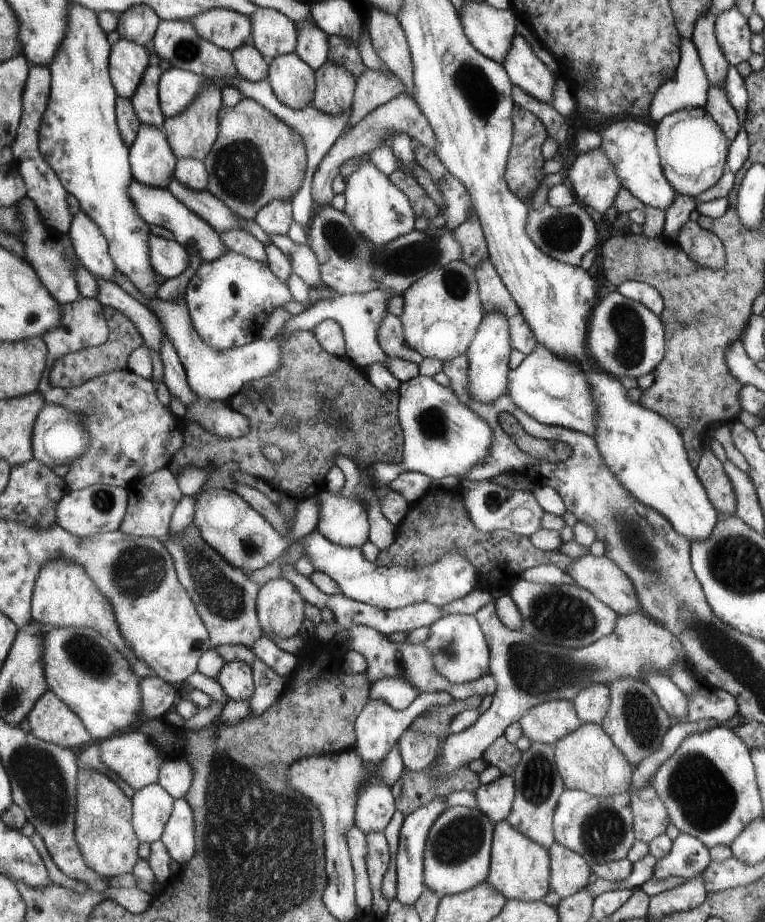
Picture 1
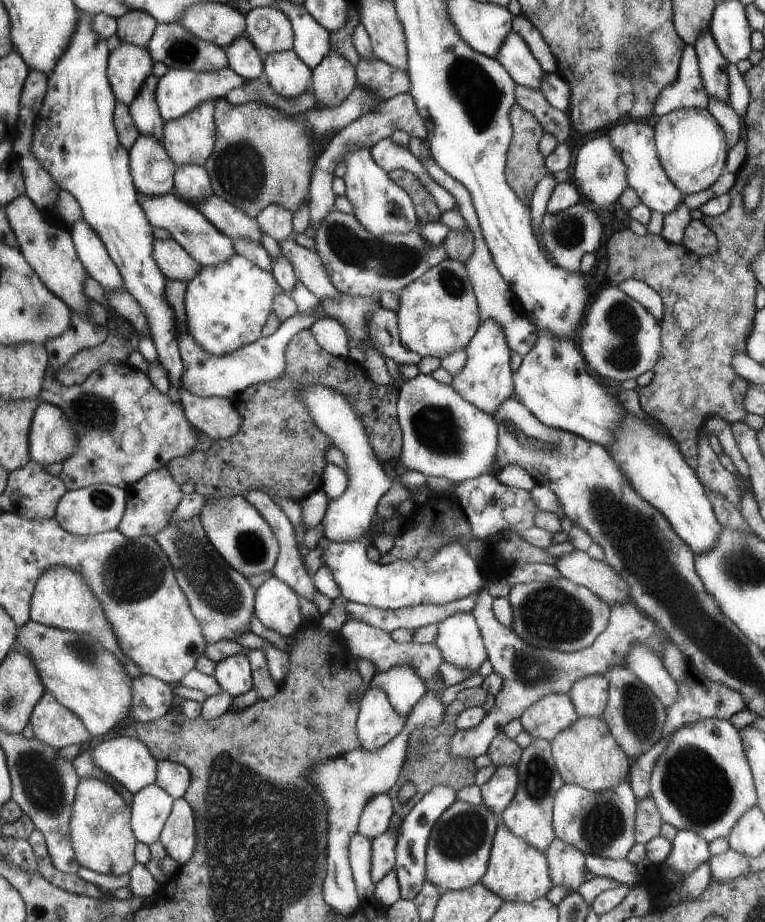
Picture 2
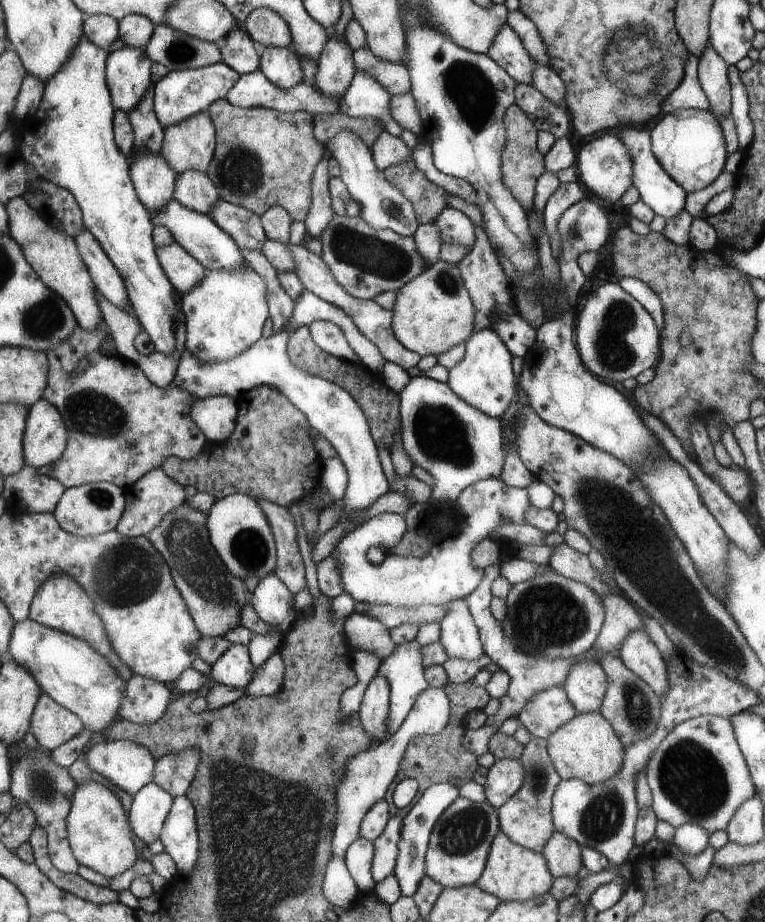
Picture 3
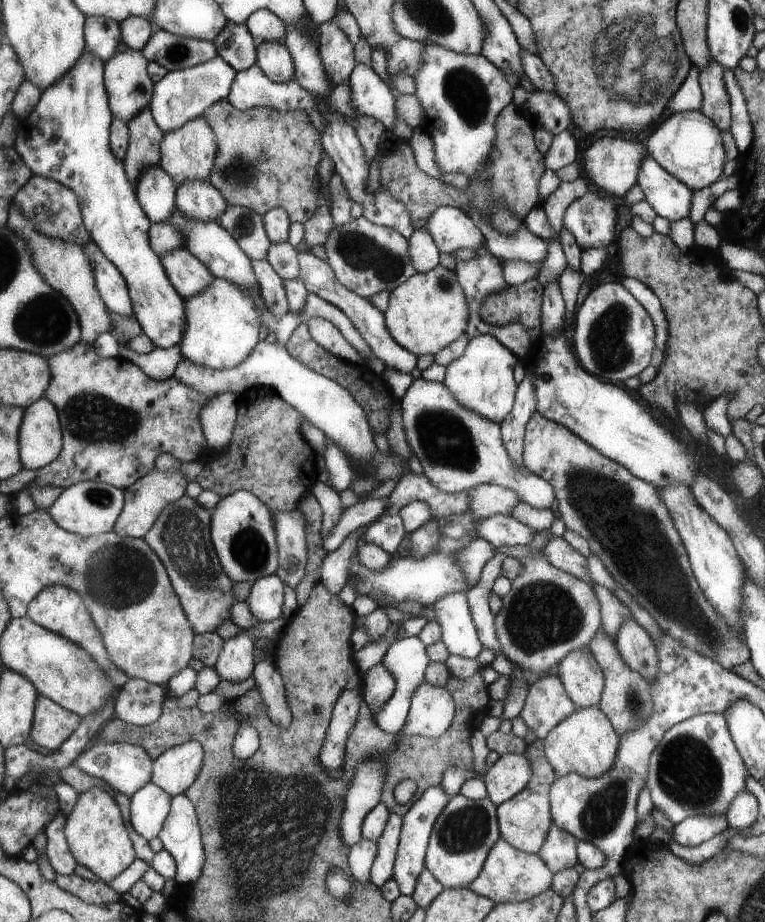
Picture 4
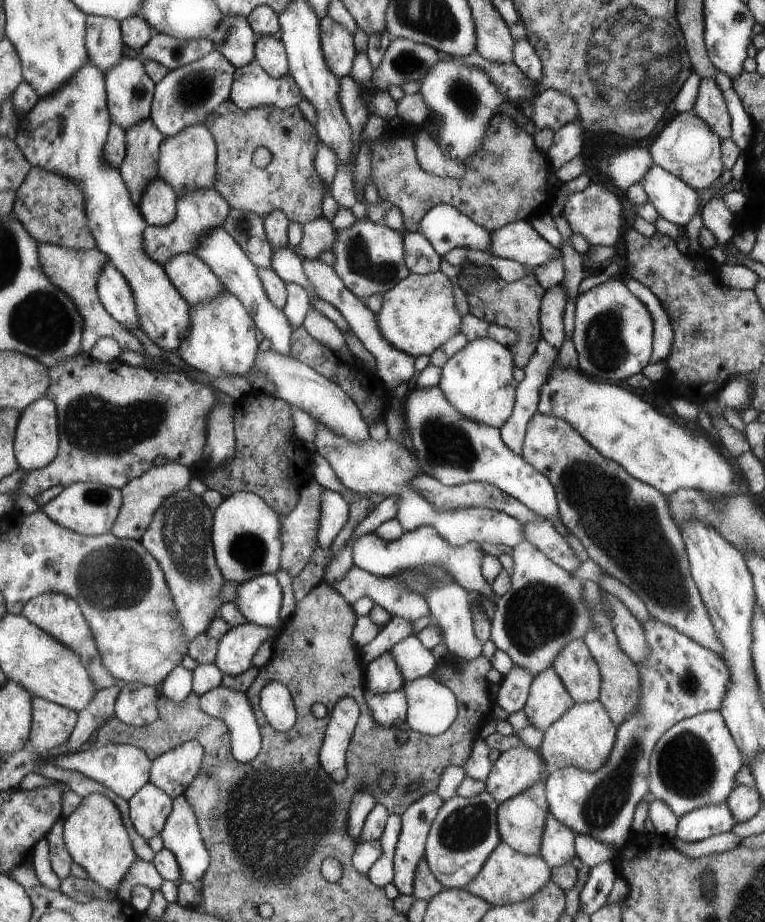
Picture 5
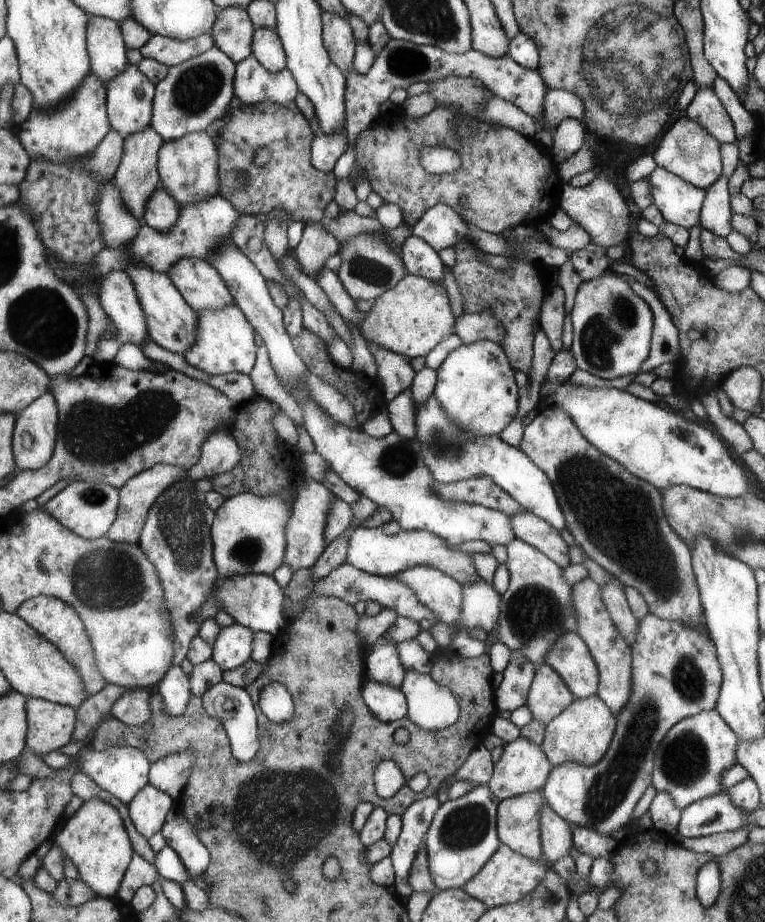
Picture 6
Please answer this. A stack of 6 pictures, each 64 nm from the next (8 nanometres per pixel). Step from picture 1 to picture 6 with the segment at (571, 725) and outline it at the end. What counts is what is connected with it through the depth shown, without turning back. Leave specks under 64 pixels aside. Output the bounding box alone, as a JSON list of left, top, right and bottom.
[525,664,574,725]

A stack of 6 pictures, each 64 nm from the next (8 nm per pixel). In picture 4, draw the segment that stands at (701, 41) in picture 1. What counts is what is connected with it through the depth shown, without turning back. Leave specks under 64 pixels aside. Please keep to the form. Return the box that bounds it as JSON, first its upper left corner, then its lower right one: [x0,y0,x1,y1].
[698,60,731,133]

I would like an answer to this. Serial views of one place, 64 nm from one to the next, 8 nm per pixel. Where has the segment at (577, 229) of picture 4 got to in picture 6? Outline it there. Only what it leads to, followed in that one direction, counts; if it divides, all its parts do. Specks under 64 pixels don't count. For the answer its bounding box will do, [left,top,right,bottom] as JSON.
[561,175,627,248]

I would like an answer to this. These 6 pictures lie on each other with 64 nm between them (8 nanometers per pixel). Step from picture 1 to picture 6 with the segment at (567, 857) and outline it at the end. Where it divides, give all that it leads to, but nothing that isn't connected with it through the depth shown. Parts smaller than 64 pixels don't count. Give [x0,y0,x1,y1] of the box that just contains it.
[540,801,572,865]

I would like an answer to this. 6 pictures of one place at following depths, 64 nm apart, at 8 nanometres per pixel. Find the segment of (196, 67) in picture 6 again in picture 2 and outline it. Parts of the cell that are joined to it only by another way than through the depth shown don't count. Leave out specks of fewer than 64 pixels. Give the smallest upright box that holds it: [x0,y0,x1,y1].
[156,67,246,121]

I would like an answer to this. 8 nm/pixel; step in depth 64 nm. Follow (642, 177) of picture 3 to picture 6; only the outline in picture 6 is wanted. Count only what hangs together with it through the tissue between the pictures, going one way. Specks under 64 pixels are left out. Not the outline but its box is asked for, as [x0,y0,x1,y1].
[647,167,704,230]

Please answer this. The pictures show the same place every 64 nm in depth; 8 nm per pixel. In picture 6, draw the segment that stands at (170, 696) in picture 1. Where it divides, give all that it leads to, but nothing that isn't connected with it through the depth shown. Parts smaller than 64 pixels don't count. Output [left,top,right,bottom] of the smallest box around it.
[109,689,153,726]

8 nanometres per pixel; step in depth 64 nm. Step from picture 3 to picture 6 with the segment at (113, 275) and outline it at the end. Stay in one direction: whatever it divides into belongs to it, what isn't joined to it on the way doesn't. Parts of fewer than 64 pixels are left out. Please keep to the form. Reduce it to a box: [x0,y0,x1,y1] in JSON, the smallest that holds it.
[100,270,149,348]

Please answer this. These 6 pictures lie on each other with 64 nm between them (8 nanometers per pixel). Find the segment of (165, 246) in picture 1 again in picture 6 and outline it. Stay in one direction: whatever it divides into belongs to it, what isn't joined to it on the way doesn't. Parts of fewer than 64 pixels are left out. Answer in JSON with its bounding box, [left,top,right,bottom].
[165,258,235,312]

